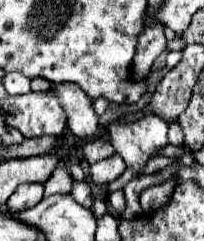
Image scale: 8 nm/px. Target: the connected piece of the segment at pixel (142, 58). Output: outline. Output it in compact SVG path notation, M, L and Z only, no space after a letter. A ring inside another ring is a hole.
M144 19L144 29L142 29L140 37L138 37L136 57L134 57L134 63L132 63L132 79L140 81L144 77L148 77L154 59L164 49L166 49L164 29L158 27L158 23L154 23L154 27L150 27L150 23L146 23L146 19Z

